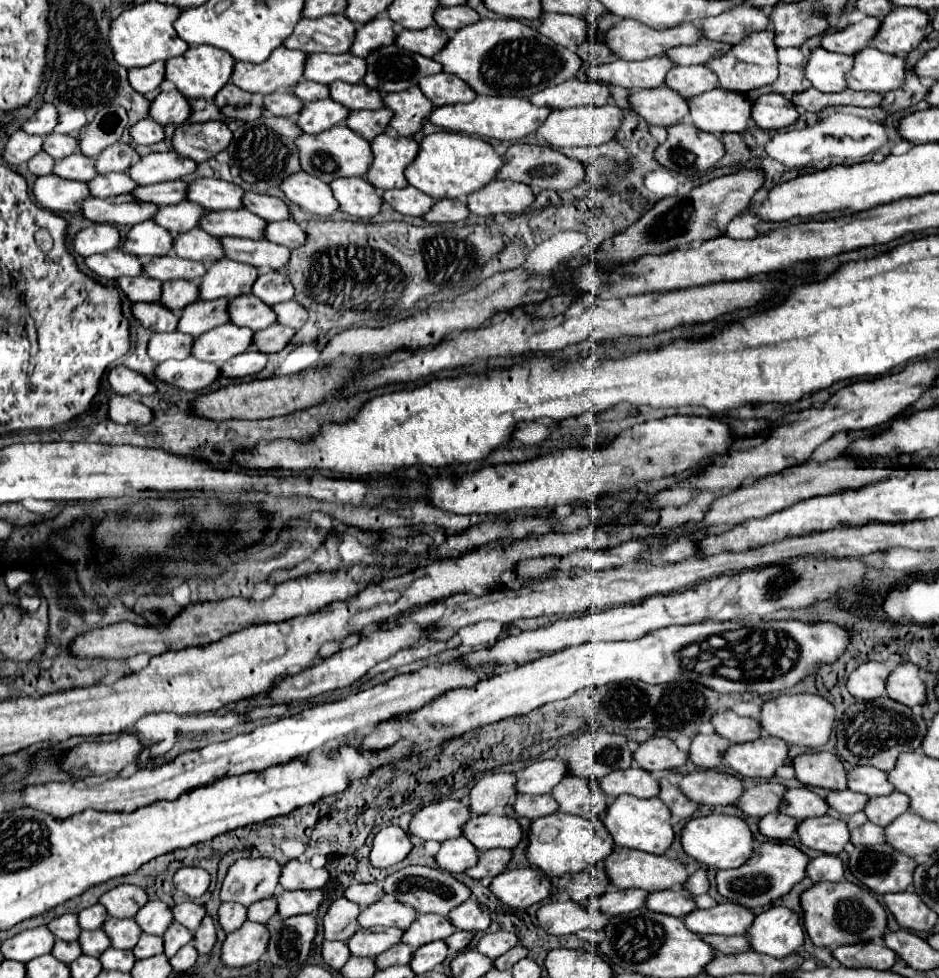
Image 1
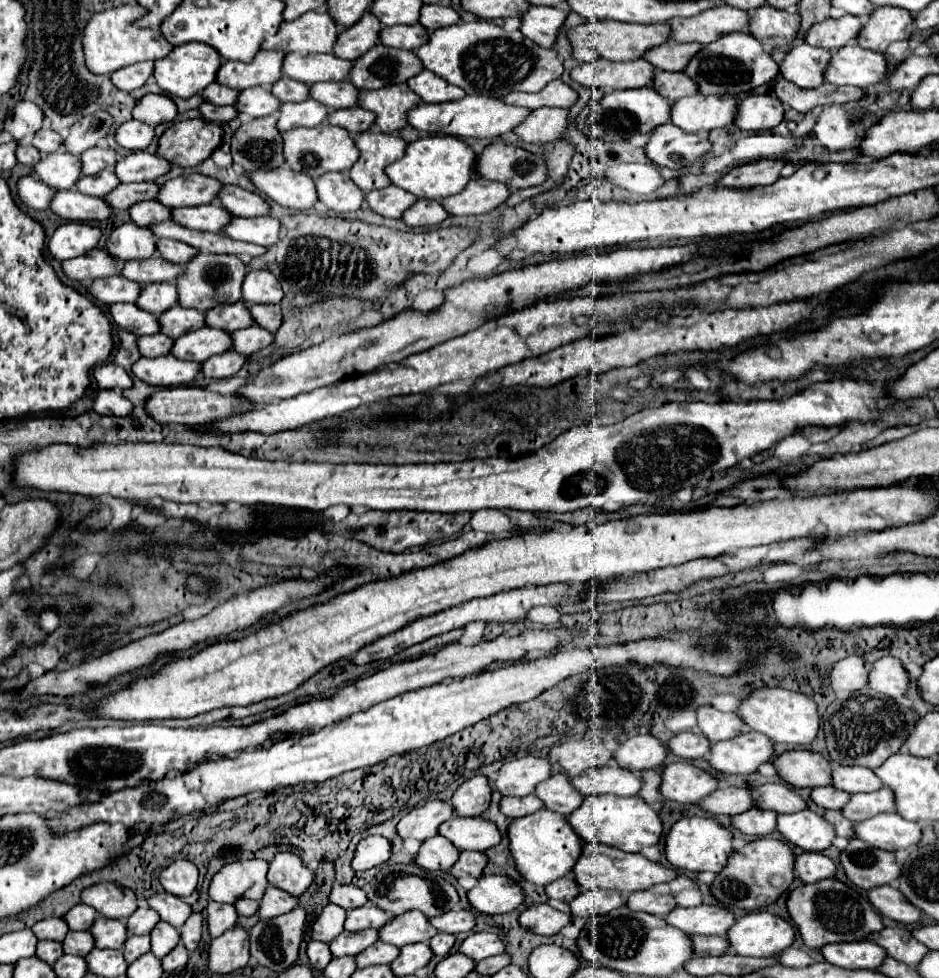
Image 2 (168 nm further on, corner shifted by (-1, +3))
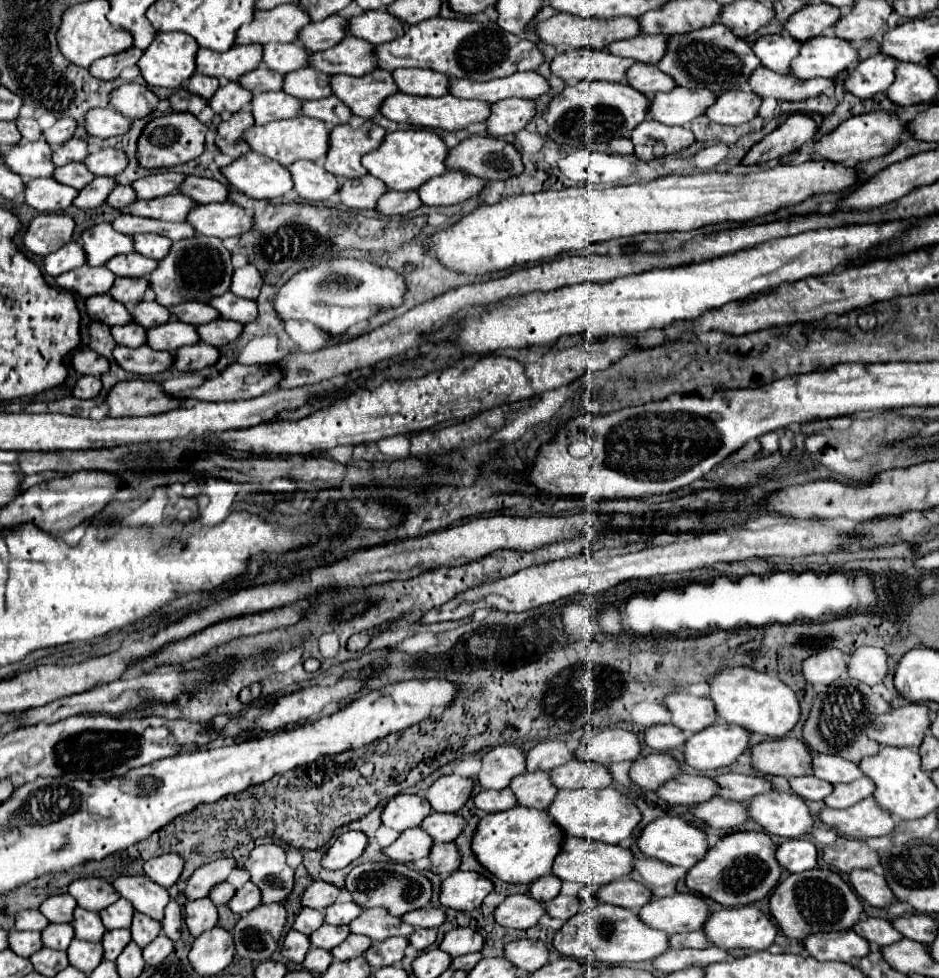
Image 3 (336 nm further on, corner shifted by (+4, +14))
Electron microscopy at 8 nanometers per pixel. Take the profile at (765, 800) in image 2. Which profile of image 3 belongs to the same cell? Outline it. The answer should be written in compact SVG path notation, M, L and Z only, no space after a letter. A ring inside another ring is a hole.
M723 773L715 777L715 781L721 785L719 797L731 799L731 801L751 801L753 797L761 793L773 791L773 785L763 777L753 775L737 775L737 773Z

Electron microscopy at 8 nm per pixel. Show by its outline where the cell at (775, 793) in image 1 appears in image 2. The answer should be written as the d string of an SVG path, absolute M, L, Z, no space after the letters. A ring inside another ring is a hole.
M722 786L716 788L716 792L710 792L704 800L696 802L696 806L700 806L702 810L710 812L710 814L740 814L750 810L752 798L750 792L746 788L736 788L736 786Z

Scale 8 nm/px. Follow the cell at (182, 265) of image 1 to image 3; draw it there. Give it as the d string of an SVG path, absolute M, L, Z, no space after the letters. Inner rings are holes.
M131 253L131 255L115 255L105 265L117 277L147 277L159 263L149 257L143 257L141 253Z

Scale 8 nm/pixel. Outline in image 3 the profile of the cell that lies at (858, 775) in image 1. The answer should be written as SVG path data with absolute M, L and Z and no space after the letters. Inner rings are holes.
M815 755L813 757L813 771L815 777L829 781L829 783L851 783L863 777L863 771L857 763L847 761L837 755Z

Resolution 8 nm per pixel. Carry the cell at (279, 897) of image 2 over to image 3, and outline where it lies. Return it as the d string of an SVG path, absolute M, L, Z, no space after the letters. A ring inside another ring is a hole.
M247 881L247 883L235 893L235 897L231 899L229 909L231 909L233 913L237 913L237 915L245 915L245 913L249 913L251 909L255 909L259 903L261 903L261 891L259 891L259 887L257 887L255 883Z

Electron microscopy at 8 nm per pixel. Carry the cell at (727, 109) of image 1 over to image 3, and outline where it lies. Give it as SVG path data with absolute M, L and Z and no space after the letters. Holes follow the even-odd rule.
M675 87L669 93L655 93L651 101L651 117L663 125L689 125L693 119L705 115L715 103L715 93L709 89L687 89Z

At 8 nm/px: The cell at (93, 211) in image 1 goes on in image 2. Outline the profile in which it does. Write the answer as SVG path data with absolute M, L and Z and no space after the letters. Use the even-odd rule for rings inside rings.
M76 190L56 192L50 200L50 210L64 220L74 222L90 222L90 220L106 220L112 216L112 210L102 198L84 196Z

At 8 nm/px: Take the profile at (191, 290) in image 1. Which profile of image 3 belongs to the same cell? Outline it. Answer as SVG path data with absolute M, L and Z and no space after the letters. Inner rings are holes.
M117 277L115 285L111 287L111 297L123 301L125 305L137 305L143 301L147 289L149 289L147 277L123 277L123 279Z

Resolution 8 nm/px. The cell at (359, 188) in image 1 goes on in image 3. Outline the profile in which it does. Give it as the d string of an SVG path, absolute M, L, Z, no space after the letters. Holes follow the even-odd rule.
M295 161L289 165L291 177L295 181L295 191L305 201L325 201L335 195L341 187L339 179L329 173L321 163L315 161Z

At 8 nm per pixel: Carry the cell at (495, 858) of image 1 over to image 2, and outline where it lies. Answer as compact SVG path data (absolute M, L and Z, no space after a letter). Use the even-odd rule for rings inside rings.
M460 852L456 864L448 870L448 874L452 874L454 878L460 876L474 876L480 878L482 870L486 866L486 854L484 852Z

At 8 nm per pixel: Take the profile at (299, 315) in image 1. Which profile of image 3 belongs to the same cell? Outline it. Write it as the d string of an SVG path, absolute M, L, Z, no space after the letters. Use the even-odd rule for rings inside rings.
M231 291L215 297L213 301L209 301L209 305L219 309L221 319L233 319L233 321L239 321L243 325L251 323L257 317L257 303L251 299L237 297Z

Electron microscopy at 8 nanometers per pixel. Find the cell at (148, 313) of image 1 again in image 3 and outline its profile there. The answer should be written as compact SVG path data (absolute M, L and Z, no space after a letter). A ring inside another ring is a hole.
M93 295L87 301L87 313L107 325L127 325L133 321L129 309L111 295Z

